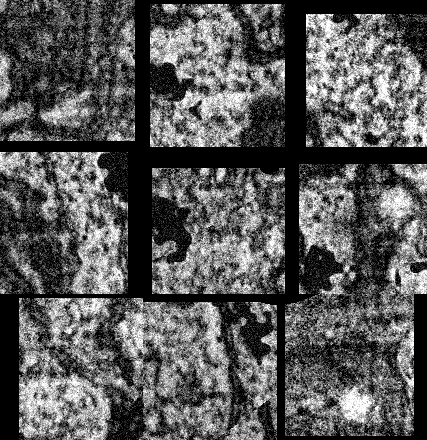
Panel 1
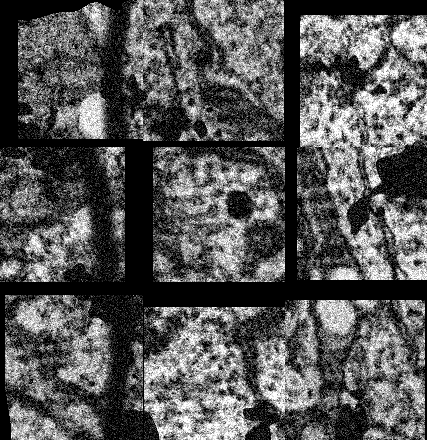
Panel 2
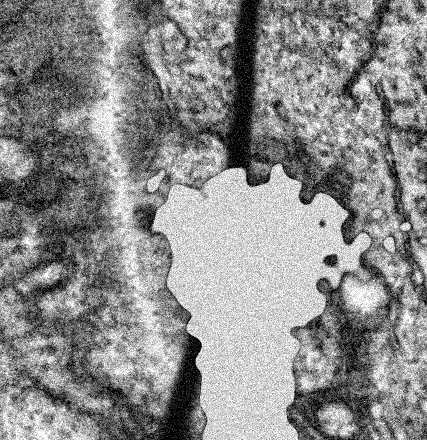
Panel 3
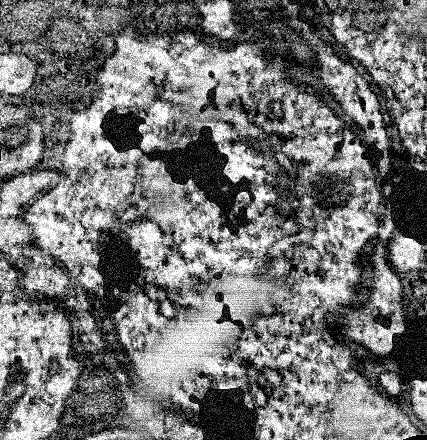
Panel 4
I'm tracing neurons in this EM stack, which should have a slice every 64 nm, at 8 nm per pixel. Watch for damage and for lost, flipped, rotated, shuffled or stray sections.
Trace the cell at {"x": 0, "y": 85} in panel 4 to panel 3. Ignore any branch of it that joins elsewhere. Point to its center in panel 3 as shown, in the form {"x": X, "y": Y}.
{"x": 9, "y": 158}

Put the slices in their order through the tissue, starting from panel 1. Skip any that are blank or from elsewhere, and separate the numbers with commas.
1, 3, 2, 4

